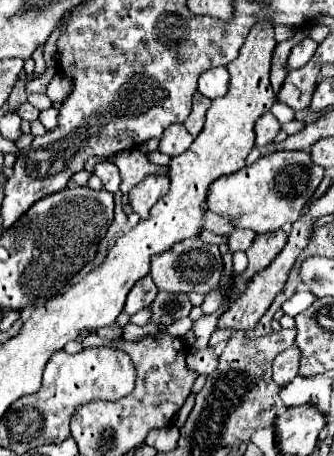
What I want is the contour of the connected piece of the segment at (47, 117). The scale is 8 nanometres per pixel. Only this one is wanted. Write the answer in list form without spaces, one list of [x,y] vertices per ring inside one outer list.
[[[51,107],[47,111],[41,111],[41,115],[39,115],[39,121],[45,125],[47,131],[51,131],[51,129],[57,127],[57,119],[59,119],[59,111],[55,107]]]

